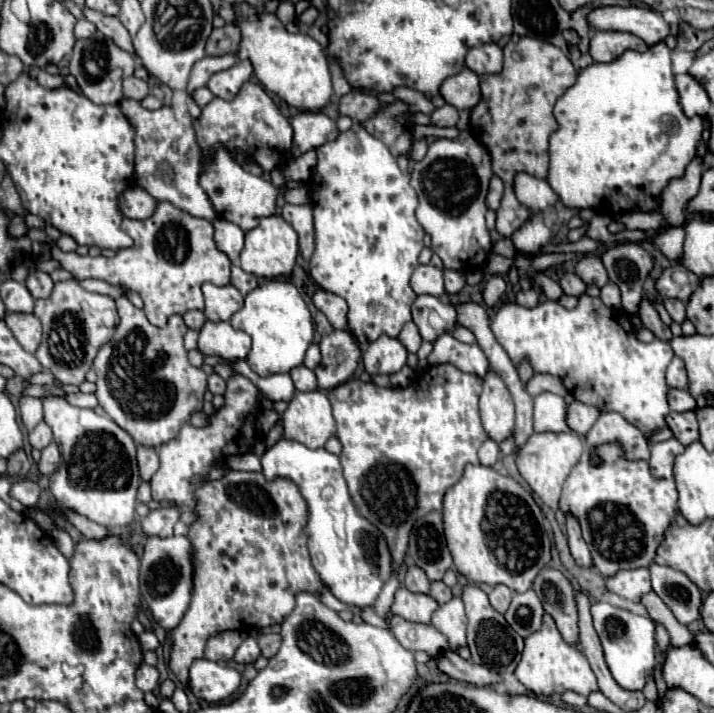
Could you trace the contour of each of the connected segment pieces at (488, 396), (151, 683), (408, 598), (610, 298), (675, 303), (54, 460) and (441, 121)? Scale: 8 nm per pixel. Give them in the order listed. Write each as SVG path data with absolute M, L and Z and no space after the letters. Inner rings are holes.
M489 368L483 376L483 392L479 398L481 422L489 438L505 440L515 428L515 404L503 378Z
M141 664L135 674L136 686L145 692L155 690L159 685L159 672L155 666Z
M401 582L401 588L395 592L395 602L391 606L391 612L411 620L411 622L423 622L429 624L433 610L437 610L437 602L427 594L411 594Z
M609 282L607 286L601 288L599 298L601 298L603 304L609 306L609 308L615 308L615 310L621 308L621 294L619 294L619 288L617 288L613 282Z
M667 298L663 300L663 306L665 310L669 312L669 316L673 318L673 322L681 324L685 320L685 304L681 300L673 300L673 298Z
M51 442L47 448L41 450L41 460L37 462L37 468L43 476L51 476L59 464L59 448L55 442Z
M445 104L445 106L437 108L437 110L431 114L431 124L433 124L433 126L455 126L457 120L459 120L457 108L451 106L451 104Z

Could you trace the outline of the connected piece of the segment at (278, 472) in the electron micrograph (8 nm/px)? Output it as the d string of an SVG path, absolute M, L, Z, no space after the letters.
M281 438L279 442L275 442L275 446L265 450L265 454L261 456L261 466L267 480L273 480L277 476L291 478L307 500L307 548L311 554L311 564L321 576L323 584L337 600L345 604L355 604L359 608L371 606L379 596L383 584L393 574L391 554L381 532L355 510L341 472L339 456L327 452L325 448L311 450L301 442Z

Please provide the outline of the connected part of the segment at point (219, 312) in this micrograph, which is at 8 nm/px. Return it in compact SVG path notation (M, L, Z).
M205 282L203 296L205 296L205 316L213 322L229 320L243 306L241 292L231 284L215 286L211 282Z

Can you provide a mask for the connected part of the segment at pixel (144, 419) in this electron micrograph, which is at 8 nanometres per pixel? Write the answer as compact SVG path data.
M119 296L115 304L121 320L113 338L99 348L93 360L97 372L95 396L105 414L127 430L135 444L159 448L173 440L183 424L189 424L193 412L203 410L207 374L187 360L183 336L189 328L179 314L171 316L165 328L157 328L127 296Z

